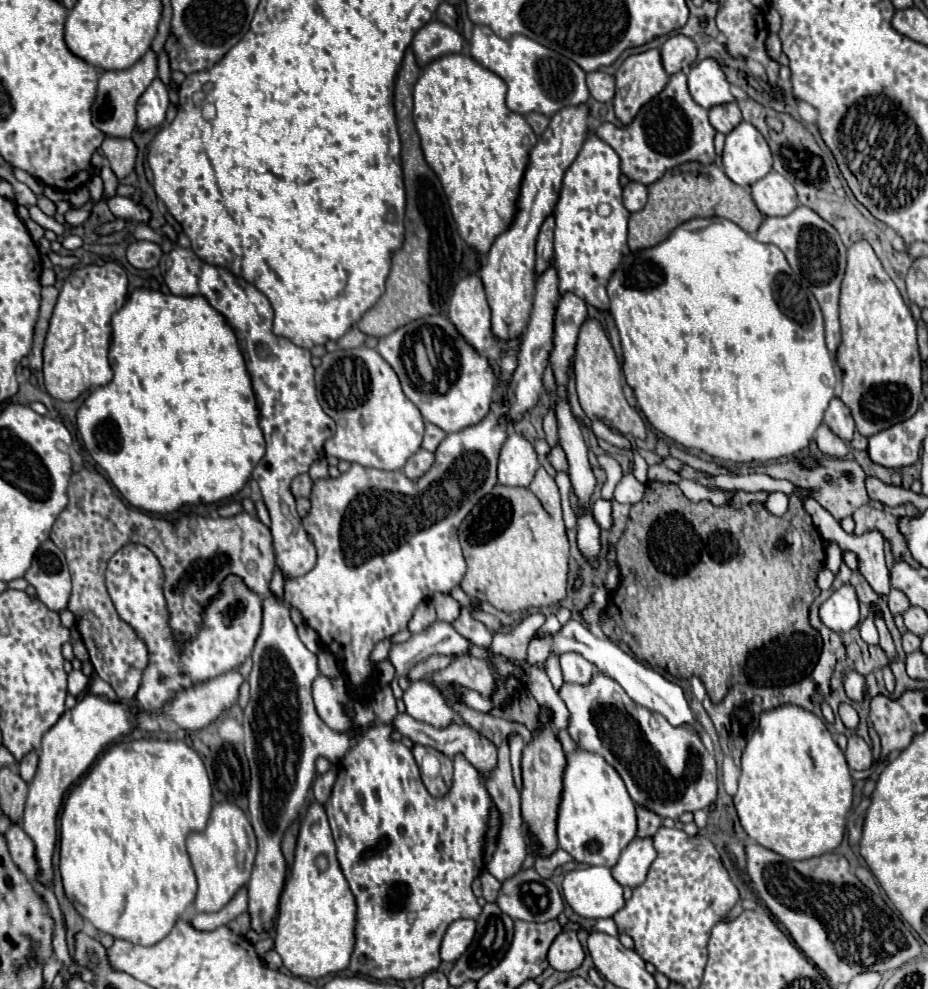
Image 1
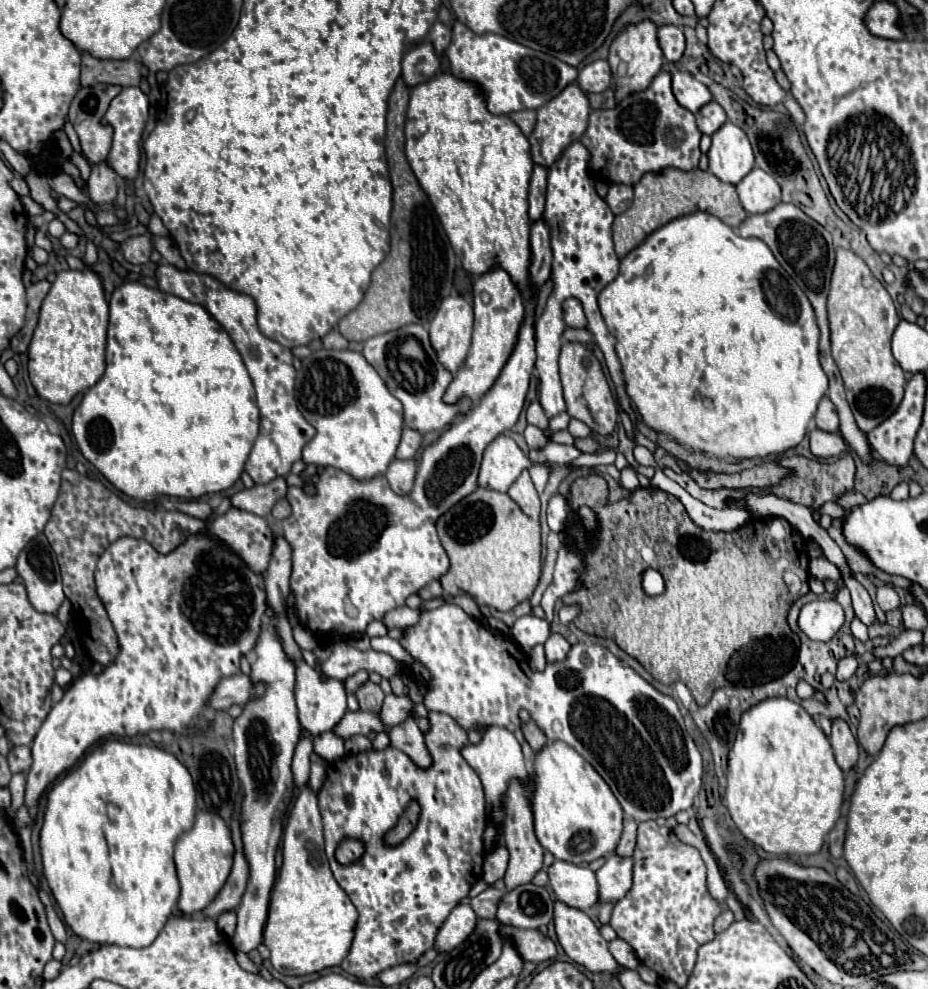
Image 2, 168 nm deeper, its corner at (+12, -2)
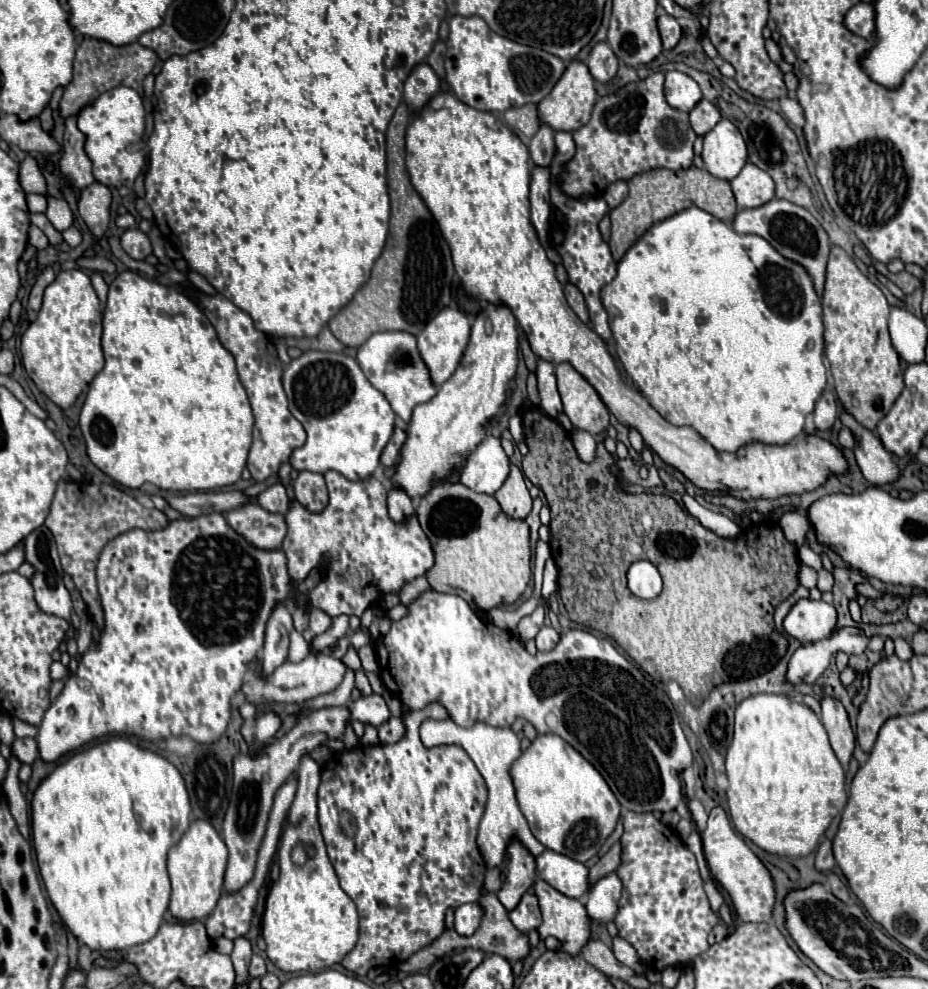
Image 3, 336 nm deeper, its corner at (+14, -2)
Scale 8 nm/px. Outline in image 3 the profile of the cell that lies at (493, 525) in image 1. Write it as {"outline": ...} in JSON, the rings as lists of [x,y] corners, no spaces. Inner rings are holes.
{"outline":[[[518,466],[510,468],[504,486],[494,496],[478,494],[460,482],[444,482],[434,486],[416,508],[418,522],[434,550],[434,566],[426,572],[430,588],[438,592],[444,592],[446,586],[460,588],[468,592],[474,604],[484,612],[502,604],[514,604],[530,582],[532,552],[528,524],[512,518],[526,518],[530,510],[532,498]]]}

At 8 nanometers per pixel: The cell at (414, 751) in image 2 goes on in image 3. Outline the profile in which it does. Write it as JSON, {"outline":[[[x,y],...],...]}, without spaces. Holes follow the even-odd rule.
{"outline":[[[390,716],[380,728],[378,728],[378,738],[380,742],[384,744],[390,744],[390,742],[396,742],[404,736],[404,724],[402,724],[402,718],[394,718]]]}

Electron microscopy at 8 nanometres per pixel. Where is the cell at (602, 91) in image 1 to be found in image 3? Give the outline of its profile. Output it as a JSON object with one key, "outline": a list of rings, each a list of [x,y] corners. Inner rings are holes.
{"outline":[[[598,42],[588,60],[586,60],[592,76],[598,80],[598,82],[608,82],[616,76],[616,70],[618,70],[618,58],[616,54],[610,50],[610,44],[608,42]]]}

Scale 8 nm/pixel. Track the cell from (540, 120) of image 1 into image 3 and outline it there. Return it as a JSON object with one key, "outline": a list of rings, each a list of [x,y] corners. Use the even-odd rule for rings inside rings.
{"outline":[[[526,104],[526,106],[510,108],[510,110],[504,112],[504,122],[506,122],[508,128],[512,128],[518,134],[534,136],[538,126],[540,126],[538,106],[536,104]]]}

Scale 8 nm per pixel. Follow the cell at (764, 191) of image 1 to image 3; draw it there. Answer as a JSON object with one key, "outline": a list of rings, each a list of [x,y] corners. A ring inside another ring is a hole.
{"outline":[[[746,162],[742,172],[730,184],[740,208],[756,208],[774,198],[774,180],[752,162]]]}

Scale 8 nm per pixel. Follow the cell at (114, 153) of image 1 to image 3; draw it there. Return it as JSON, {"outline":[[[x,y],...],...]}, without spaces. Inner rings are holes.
{"outline":[[[94,182],[92,186],[84,188],[78,200],[78,214],[94,234],[94,238],[102,238],[108,222],[110,222],[110,190],[104,184]]]}

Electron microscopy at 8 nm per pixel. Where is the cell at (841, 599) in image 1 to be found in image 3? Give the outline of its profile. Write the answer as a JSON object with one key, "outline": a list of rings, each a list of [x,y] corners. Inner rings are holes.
{"outline":[[[798,600],[784,618],[782,626],[802,644],[818,642],[836,630],[836,610],[832,604],[822,600]]]}

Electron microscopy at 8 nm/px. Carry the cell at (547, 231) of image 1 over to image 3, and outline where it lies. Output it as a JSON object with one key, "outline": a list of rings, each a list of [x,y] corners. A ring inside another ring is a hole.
{"outline":[[[540,124],[540,130],[532,136],[530,156],[538,166],[550,166],[554,158],[554,130],[548,124]]]}

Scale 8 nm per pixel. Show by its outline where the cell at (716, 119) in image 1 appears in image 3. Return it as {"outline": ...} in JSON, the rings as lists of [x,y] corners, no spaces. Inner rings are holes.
{"outline":[[[704,98],[690,110],[690,124],[698,136],[704,136],[708,130],[712,130],[720,118],[722,116],[720,116],[718,108]]]}

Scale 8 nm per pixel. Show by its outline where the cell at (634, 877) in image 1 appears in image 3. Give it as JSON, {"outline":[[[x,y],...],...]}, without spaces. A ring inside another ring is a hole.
{"outline":[[[614,872],[598,880],[586,894],[588,918],[598,924],[614,922],[614,916],[618,912],[620,892],[622,892],[622,882]]]}

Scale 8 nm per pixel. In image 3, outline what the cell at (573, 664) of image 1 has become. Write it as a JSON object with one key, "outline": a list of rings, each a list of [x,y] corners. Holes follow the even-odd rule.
{"outline":[[[542,626],[536,634],[536,648],[538,650],[552,650],[560,640],[560,634],[552,626]]]}

